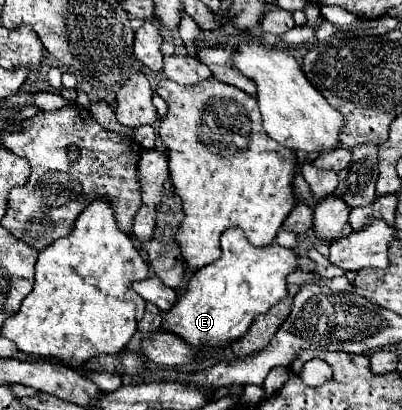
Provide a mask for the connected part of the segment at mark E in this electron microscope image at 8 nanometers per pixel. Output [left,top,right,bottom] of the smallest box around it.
[163,229,299,349]

